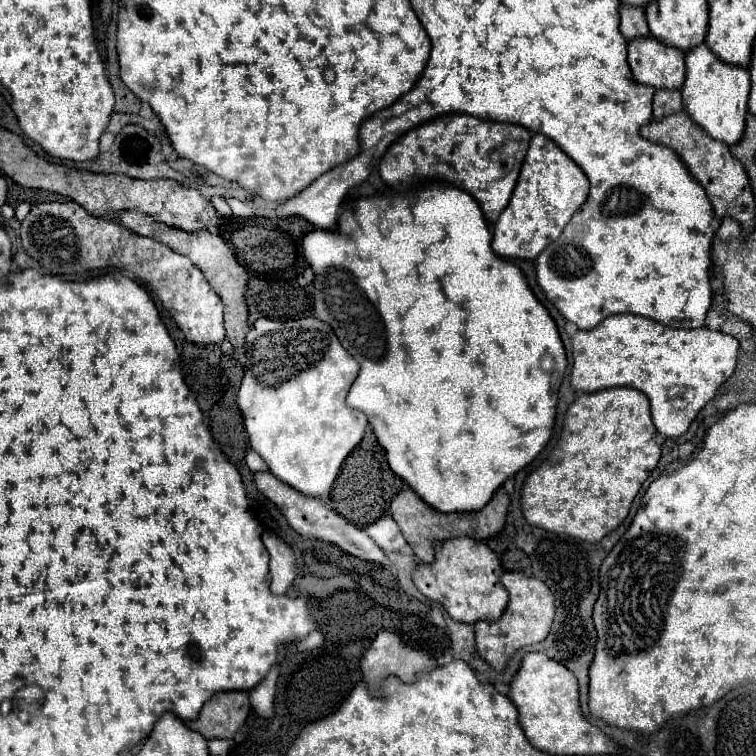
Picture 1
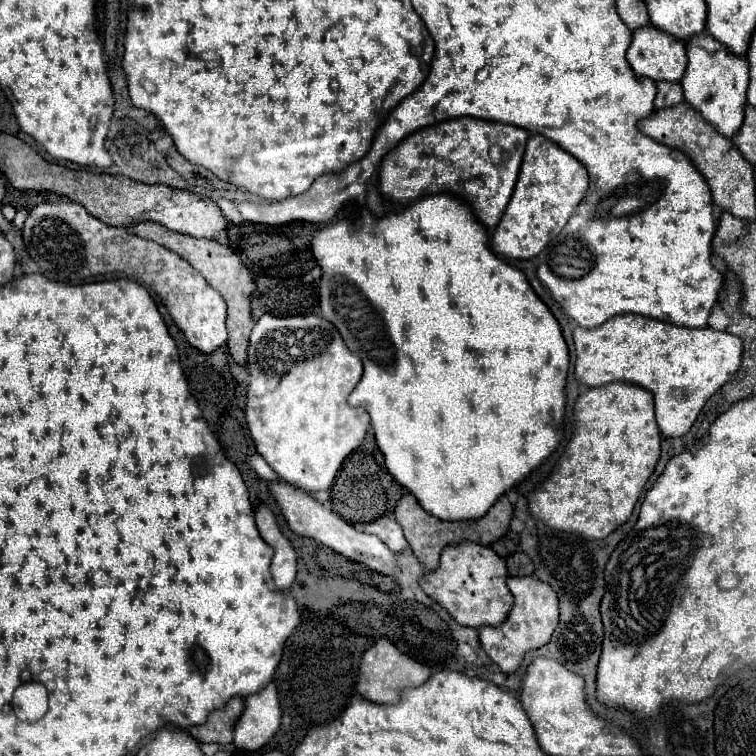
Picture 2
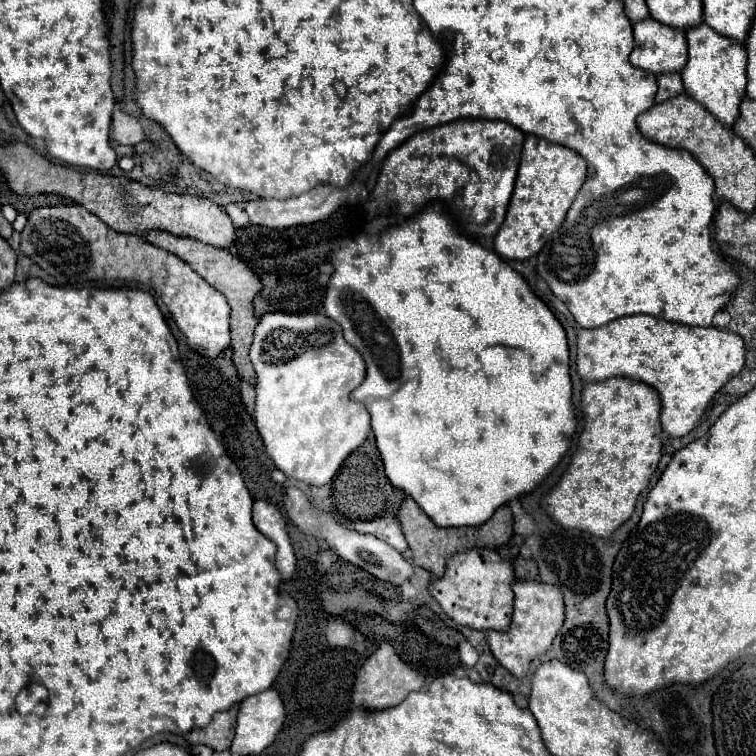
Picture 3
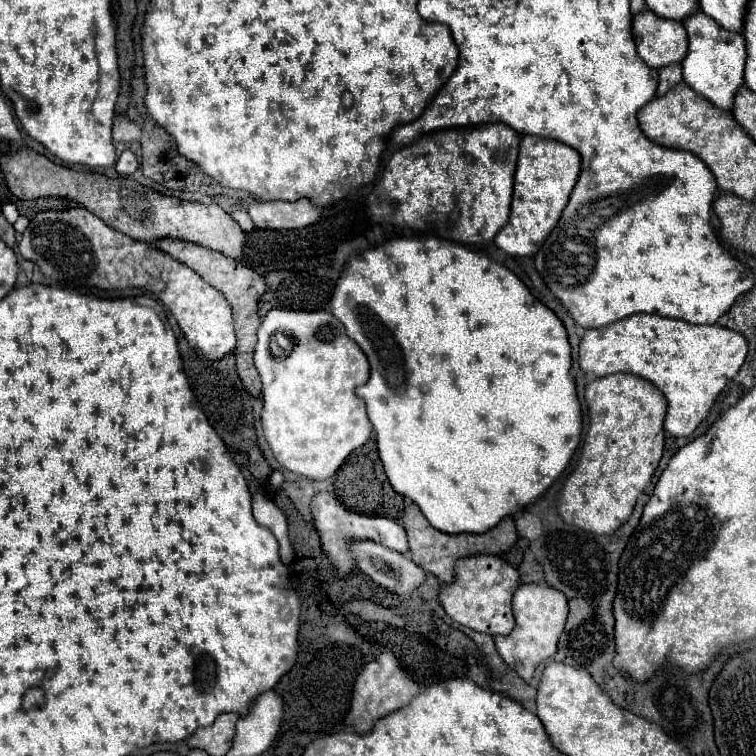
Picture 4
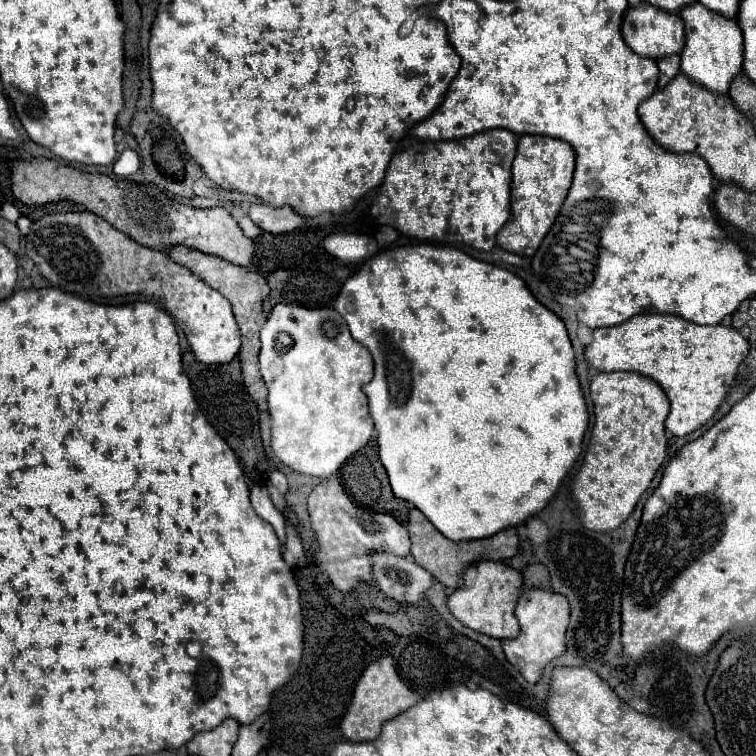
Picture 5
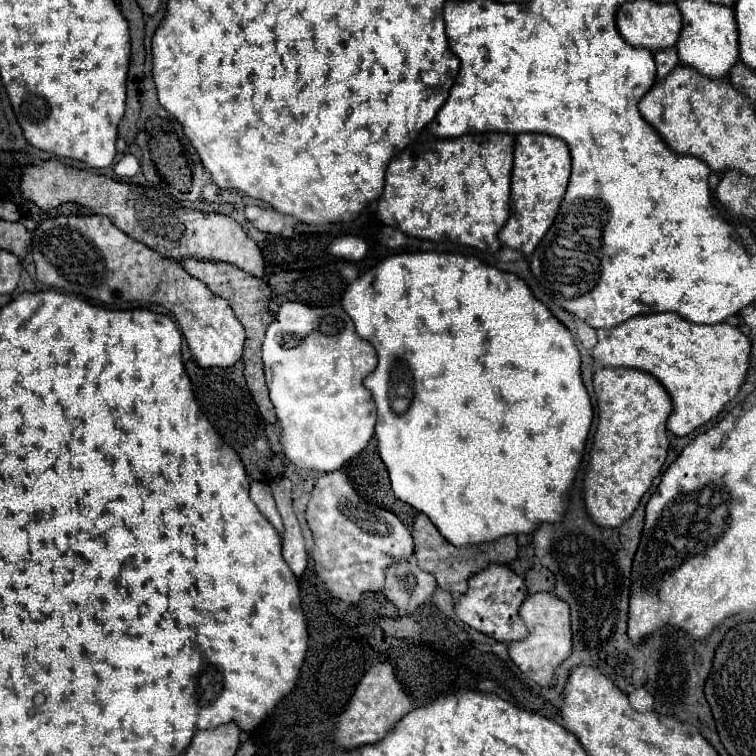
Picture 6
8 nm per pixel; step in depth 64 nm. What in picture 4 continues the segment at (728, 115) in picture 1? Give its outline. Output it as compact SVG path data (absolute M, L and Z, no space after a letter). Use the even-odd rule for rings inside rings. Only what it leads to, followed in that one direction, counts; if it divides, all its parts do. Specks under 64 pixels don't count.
M696 12L692 20L684 20L684 26L688 32L688 54L682 62L684 82L694 92L700 92L714 106L732 110L734 94L744 84L744 36L736 36L736 32L724 32L724 28L720 28L720 24L712 24L712 20L704 16L704 12Z

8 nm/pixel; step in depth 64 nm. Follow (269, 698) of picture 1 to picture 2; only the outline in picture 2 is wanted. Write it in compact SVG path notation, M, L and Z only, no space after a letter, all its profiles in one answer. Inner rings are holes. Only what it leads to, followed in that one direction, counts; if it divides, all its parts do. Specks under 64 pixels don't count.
M274 682L244 700L244 712L234 730L234 748L256 752L264 748L280 728L280 702Z

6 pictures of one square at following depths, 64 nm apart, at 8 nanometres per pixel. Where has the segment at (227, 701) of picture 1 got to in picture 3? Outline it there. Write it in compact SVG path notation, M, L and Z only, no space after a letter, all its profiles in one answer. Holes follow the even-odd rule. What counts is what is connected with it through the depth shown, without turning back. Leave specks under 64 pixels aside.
M232 706L228 712L214 714L212 722L206 728L196 728L196 730L188 732L184 738L192 746L204 744L204 746L210 746L216 752L224 752L232 744L236 716L238 716L238 706Z

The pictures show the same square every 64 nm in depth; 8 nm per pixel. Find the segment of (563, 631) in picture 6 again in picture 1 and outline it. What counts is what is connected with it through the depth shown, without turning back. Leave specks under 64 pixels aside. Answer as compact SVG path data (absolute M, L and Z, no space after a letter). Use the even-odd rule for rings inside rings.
M504 572L502 584L510 592L508 608L504 610L502 618L496 622L476 622L476 648L484 660L488 660L496 670L506 668L510 658L516 650L538 644L544 640L552 628L552 616L554 616L554 600L552 592L542 580L536 580L534 576L526 576L522 572Z

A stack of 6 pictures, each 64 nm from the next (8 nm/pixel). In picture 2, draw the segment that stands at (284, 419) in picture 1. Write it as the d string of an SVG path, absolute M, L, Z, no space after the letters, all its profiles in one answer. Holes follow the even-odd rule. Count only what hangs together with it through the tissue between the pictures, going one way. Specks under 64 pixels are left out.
M265 314L251 331L248 347L248 402L246 418L258 454L278 472L278 476L306 492L328 490L344 458L356 450L368 432L370 416L364 408L354 408L346 402L348 394L362 378L362 360L348 350L336 326L318 314L304 316L274 316Z

